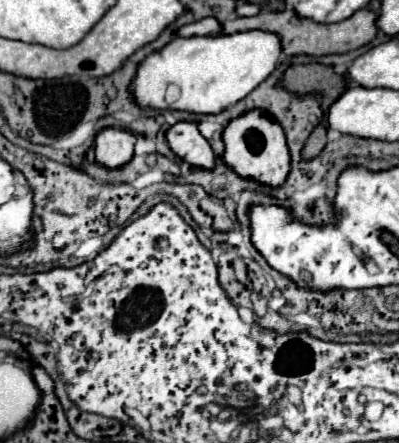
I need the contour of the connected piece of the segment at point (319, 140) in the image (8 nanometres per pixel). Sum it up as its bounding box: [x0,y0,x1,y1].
[302,120,326,160]

